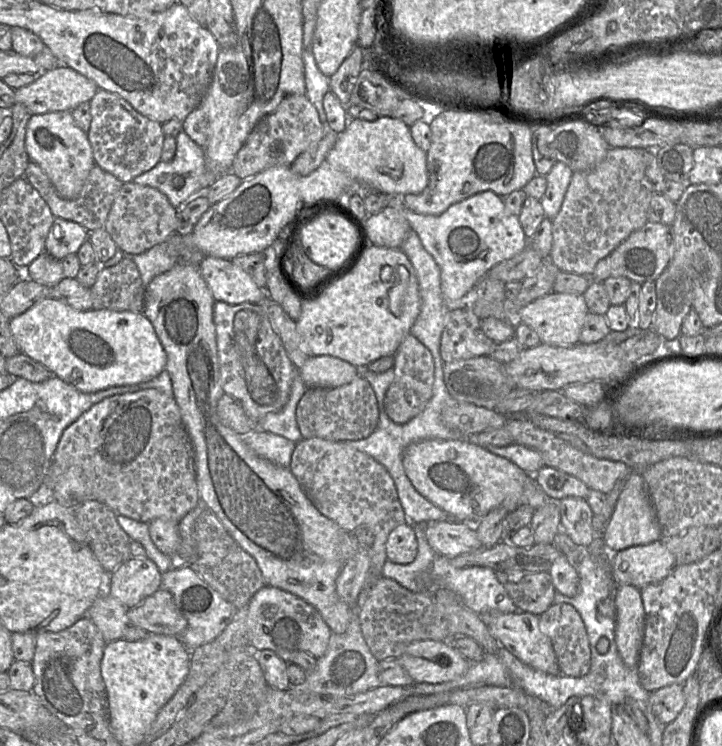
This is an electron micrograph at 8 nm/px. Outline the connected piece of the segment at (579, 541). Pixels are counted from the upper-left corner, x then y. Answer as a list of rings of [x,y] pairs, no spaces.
[[[567,497],[558,501],[560,528],[577,545],[589,546],[595,538],[593,512],[584,498]]]

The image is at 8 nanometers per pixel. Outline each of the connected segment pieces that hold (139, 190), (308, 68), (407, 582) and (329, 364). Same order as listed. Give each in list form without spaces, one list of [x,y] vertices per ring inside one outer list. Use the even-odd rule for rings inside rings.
[[[130,181],[123,183],[118,191],[104,229],[124,253],[141,254],[164,242],[177,231],[177,211],[168,198],[156,188]]]
[[[303,48],[306,96],[318,111],[323,126],[328,126],[327,117],[323,107],[324,95],[330,90],[330,79],[318,68],[311,49]]]
[[[412,523],[415,532],[415,537],[417,540],[417,555],[415,559],[411,563],[406,565],[394,564],[387,560],[384,563],[382,569],[383,577],[395,580],[402,587],[412,592],[422,592],[428,590],[435,590],[439,587],[445,587],[439,586],[438,582],[431,582],[430,567],[435,558],[441,555],[437,555],[429,545],[425,534],[425,525],[426,523]]]
[[[317,355],[310,356],[299,373],[307,387],[335,388],[353,381],[361,370],[338,357]]]

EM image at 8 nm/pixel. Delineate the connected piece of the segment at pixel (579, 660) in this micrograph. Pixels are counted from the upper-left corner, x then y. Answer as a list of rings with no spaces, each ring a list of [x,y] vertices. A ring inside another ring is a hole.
[[[552,603],[539,615],[539,628],[551,641],[560,674],[568,677],[583,677],[591,666],[591,650],[585,625],[576,609],[567,603]]]

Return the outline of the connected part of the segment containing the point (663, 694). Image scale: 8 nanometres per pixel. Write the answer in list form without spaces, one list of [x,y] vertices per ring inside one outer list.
[[[673,684],[650,693],[649,704],[659,721],[671,723],[685,706],[683,685]]]

